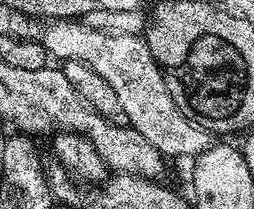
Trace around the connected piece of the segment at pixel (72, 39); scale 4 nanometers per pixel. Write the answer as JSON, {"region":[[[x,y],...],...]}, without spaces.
{"region":[[[59,20],[50,23],[48,26],[50,28],[46,30],[45,40],[43,39],[43,47],[46,53],[52,59],[54,56],[58,60],[57,62],[74,60],[91,66],[91,70],[95,70],[95,74],[99,74],[99,78],[108,82],[111,85],[111,90],[115,90],[115,94],[119,94],[121,116],[124,119],[129,119],[126,120],[128,127],[133,128],[139,134],[143,134],[143,138],[147,138],[147,142],[151,142],[151,146],[155,146],[155,150],[159,150],[162,156],[166,158],[172,158],[172,156],[196,158],[209,149],[211,145],[210,133],[206,132],[204,128],[200,128],[198,124],[192,124],[175,106],[175,102],[163,82],[161,69],[158,68],[151,50],[145,45],[144,39],[140,35],[118,36],[108,32],[100,32],[97,28],[90,28],[81,22],[67,20]]]}

